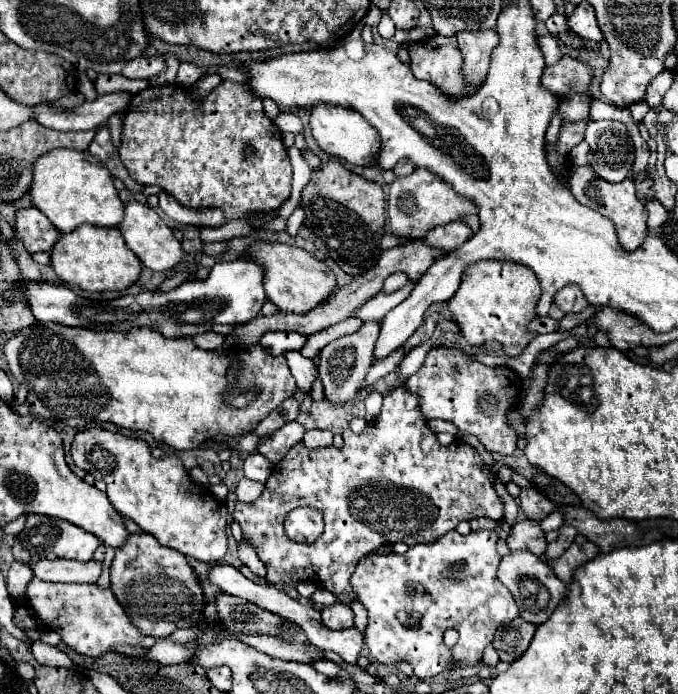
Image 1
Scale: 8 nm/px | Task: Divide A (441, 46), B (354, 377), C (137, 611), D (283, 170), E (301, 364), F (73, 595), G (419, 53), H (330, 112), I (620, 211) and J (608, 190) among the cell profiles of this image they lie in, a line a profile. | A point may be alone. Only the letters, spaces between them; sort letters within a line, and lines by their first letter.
A G
B
C
D
E
F
H
I J

